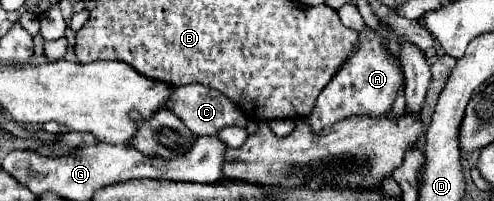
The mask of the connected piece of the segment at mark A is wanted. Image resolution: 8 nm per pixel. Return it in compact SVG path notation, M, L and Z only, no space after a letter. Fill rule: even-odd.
M365 26L359 32L357 48L353 48L349 60L337 70L337 76L333 76L333 80L321 90L313 112L305 116L305 120L313 134L321 134L325 128L349 116L387 116L403 86L405 78L397 58L387 50L381 36L373 28Z

